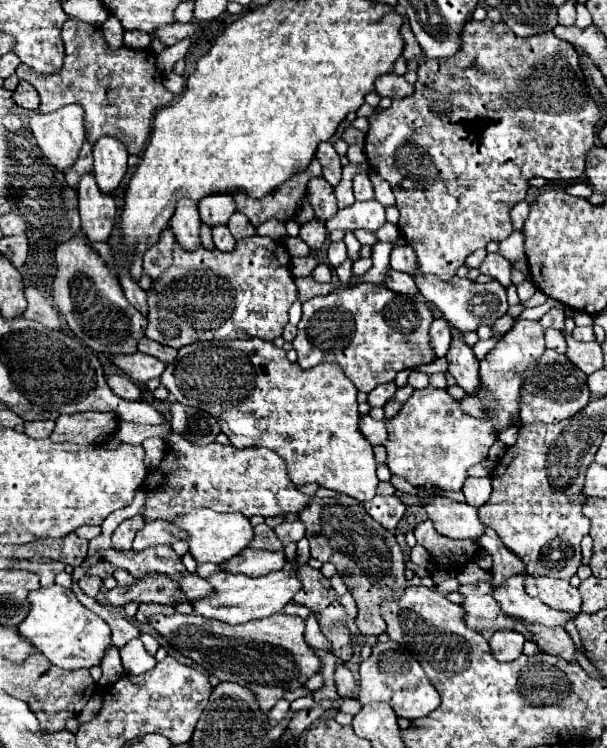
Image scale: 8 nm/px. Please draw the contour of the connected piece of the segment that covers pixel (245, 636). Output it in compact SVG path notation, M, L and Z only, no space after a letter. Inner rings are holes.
M174 613L150 617L150 625L164 635L172 647L192 657L220 681L236 681L252 689L262 711L270 711L286 691L304 687L304 683L322 669L322 659L304 641L304 619L296 615L276 613L264 619L248 621L240 627L232 627L194 613Z

